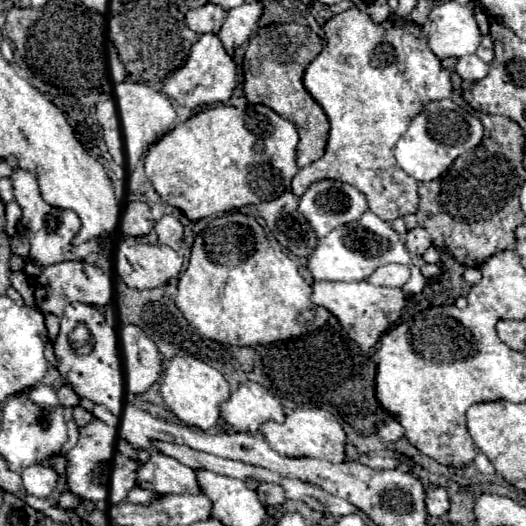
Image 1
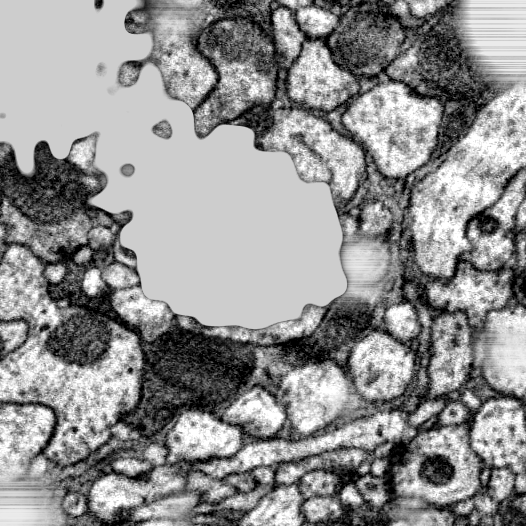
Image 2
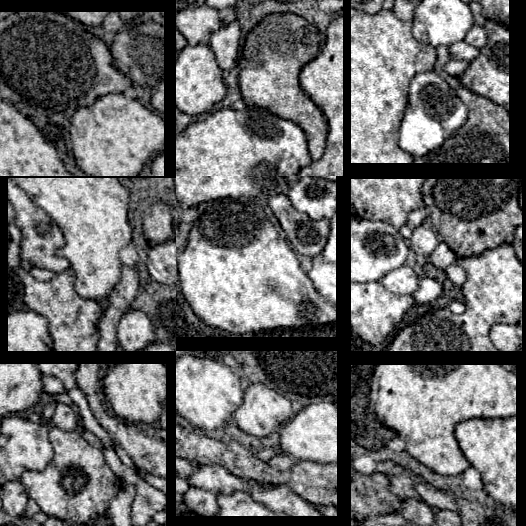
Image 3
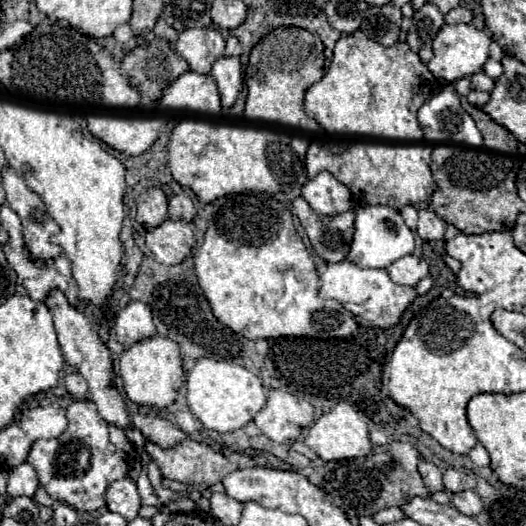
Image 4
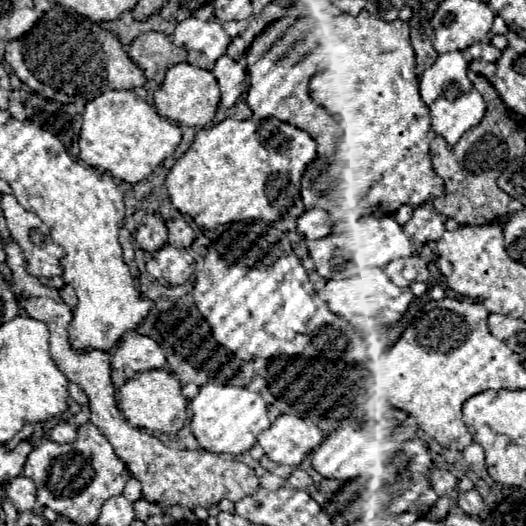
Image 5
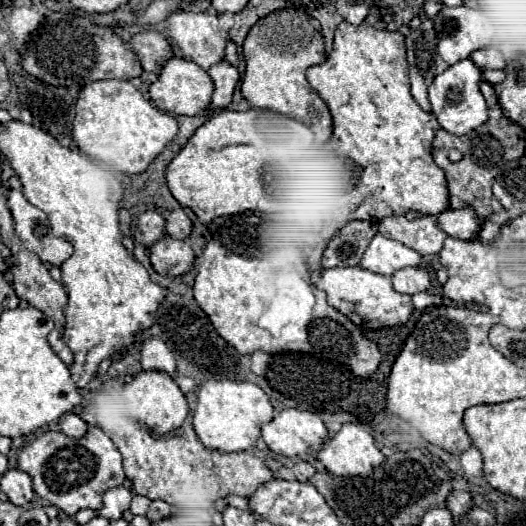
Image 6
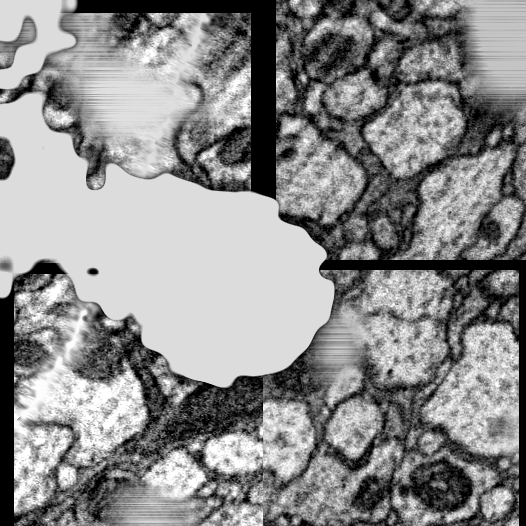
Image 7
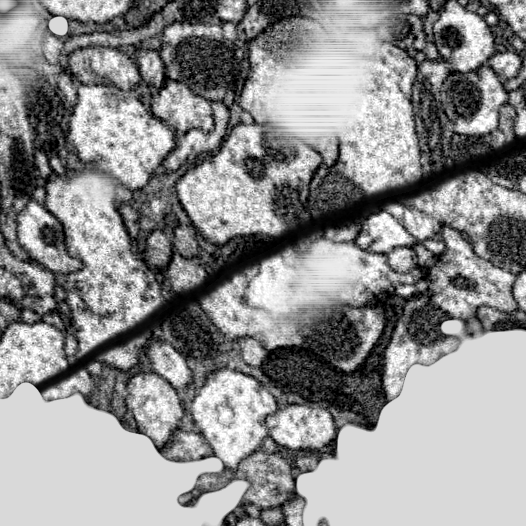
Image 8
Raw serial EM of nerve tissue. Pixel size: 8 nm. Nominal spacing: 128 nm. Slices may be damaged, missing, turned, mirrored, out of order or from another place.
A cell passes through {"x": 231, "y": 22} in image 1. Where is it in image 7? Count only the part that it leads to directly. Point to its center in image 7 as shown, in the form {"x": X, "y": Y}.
{"x": 311, "y": 95}

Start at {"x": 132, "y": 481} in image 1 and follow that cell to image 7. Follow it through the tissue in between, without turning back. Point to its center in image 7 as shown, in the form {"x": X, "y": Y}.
{"x": 443, "y": 490}

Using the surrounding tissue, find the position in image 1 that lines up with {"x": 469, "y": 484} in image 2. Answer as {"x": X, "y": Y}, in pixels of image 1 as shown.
{"x": 68, "y": 483}

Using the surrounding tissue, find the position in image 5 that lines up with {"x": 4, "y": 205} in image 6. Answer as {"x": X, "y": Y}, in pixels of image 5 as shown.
{"x": 5, "y": 214}

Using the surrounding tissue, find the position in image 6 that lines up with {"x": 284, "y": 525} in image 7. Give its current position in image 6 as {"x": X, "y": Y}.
{"x": 229, "y": 510}

